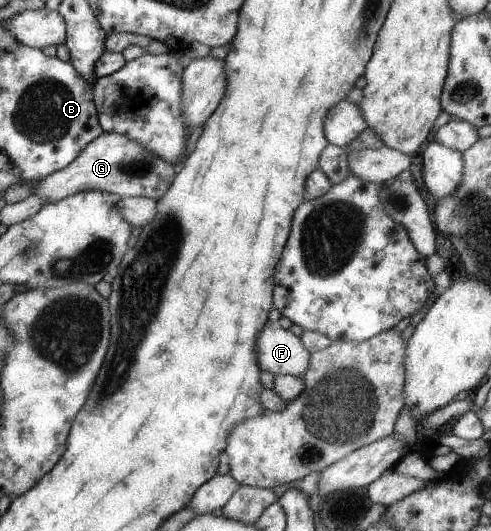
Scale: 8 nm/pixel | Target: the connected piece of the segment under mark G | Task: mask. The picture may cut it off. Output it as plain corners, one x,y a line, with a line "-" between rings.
102,132
85,144
69,166
40,179
40,184
34,191
46,203
54,203
86,190
96,190
117,197
146,197
156,201
168,190
176,171
176,167
144,150
138,142
128,140
123,135

